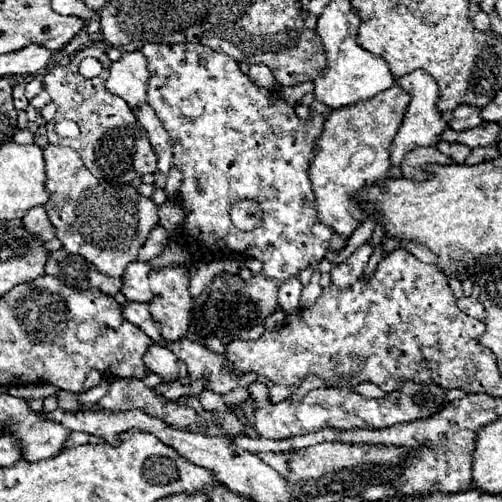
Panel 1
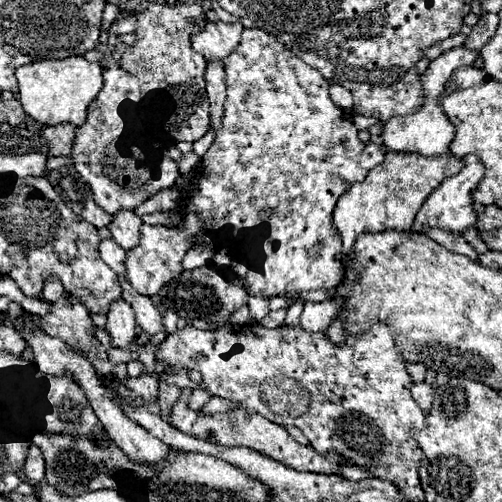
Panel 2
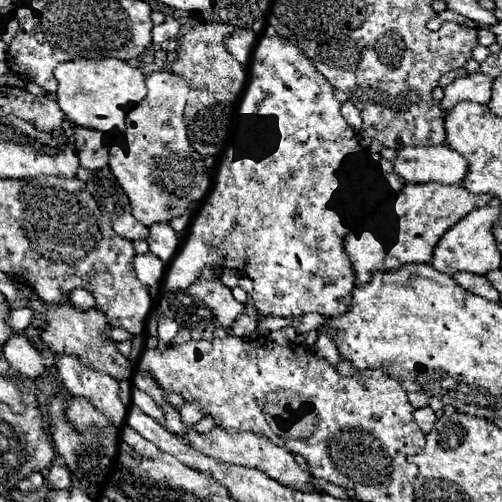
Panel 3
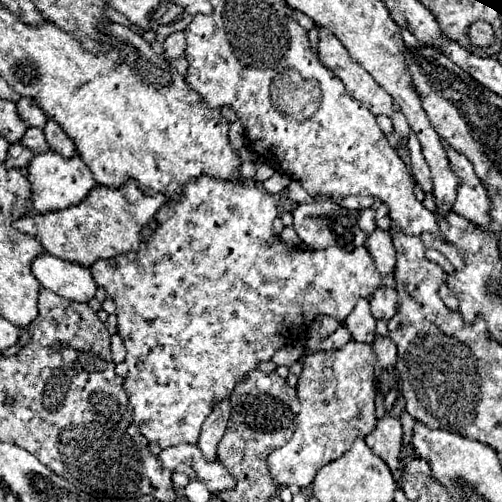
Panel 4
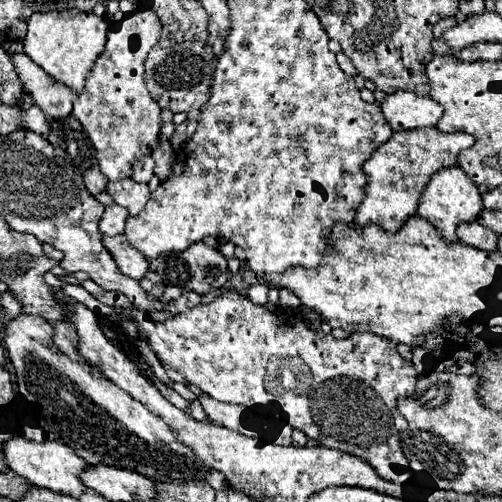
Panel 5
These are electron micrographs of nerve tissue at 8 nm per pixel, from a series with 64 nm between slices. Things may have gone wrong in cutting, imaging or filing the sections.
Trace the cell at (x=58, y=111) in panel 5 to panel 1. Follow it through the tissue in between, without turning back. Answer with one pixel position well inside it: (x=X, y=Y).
(x=37, y=221)

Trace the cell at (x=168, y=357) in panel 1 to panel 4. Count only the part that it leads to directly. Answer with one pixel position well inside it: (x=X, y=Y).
(x=249, y=52)

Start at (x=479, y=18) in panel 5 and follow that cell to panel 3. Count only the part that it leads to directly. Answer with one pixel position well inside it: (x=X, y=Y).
(x=477, y=89)

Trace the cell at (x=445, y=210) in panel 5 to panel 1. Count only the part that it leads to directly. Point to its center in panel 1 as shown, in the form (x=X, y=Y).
(x=424, y=122)

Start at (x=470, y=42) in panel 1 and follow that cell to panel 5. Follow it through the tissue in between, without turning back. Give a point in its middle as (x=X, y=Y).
(x=486, y=100)

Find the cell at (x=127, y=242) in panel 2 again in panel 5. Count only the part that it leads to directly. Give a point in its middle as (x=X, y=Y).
(x=128, y=193)

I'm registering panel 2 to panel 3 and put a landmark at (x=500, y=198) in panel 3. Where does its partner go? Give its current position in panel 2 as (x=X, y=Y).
(x=478, y=159)

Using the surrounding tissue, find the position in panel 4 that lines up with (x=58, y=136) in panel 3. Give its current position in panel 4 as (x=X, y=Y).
(x=406, y=454)

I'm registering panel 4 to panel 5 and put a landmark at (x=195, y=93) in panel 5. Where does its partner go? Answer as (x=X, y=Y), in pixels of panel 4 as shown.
(x=261, y=385)

